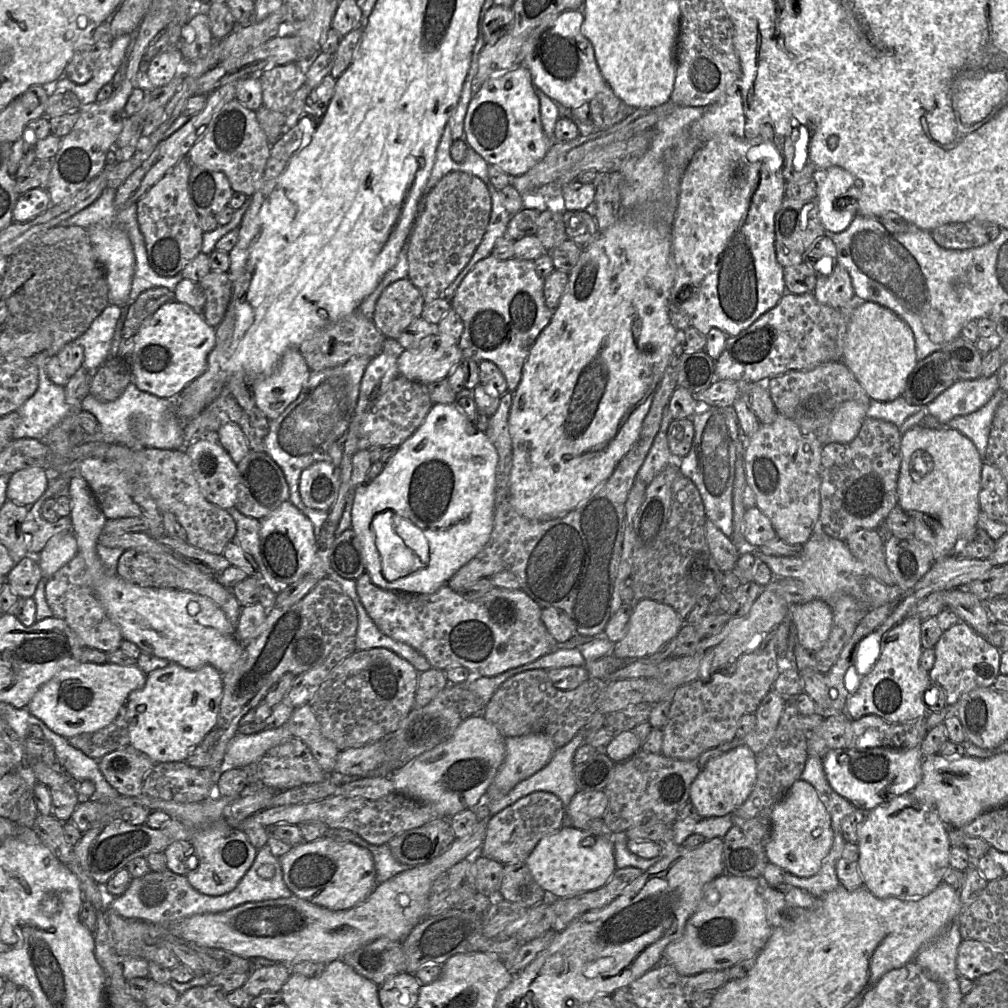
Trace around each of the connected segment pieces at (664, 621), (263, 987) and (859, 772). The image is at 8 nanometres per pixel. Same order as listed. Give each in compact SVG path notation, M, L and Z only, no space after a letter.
M640 599L634 603L626 635L615 643L610 655L619 659L653 655L675 639L684 624L685 620L671 606L650 599Z
M282 963L254 967L241 988L252 997L267 991L278 992L291 975L290 967Z
M920 746L908 750L884 747L863 751L834 749L822 758L824 772L831 787L865 811L870 811L893 797L911 792L922 779L923 760Z

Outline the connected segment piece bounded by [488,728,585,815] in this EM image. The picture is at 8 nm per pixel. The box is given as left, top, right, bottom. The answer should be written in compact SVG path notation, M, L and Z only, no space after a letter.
M581 728L567 744L555 751L546 766L519 782L503 798L490 803L488 805L490 815L498 813L520 798L536 791L555 794L566 808L578 792L573 758L576 750L583 743L585 743L585 738Z

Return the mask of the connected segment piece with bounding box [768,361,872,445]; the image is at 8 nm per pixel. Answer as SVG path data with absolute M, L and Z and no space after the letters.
M842 361L828 362L811 370L790 371L768 380L769 392L777 413L793 420L805 433L812 433L823 444L832 443L830 424L839 406L846 401L856 401L869 408L871 398Z

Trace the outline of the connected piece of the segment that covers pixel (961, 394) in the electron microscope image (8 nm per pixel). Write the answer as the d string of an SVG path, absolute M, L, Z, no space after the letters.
M996 374L975 380L958 380L926 405L926 411L942 425L947 425L954 417L979 410L999 389Z

